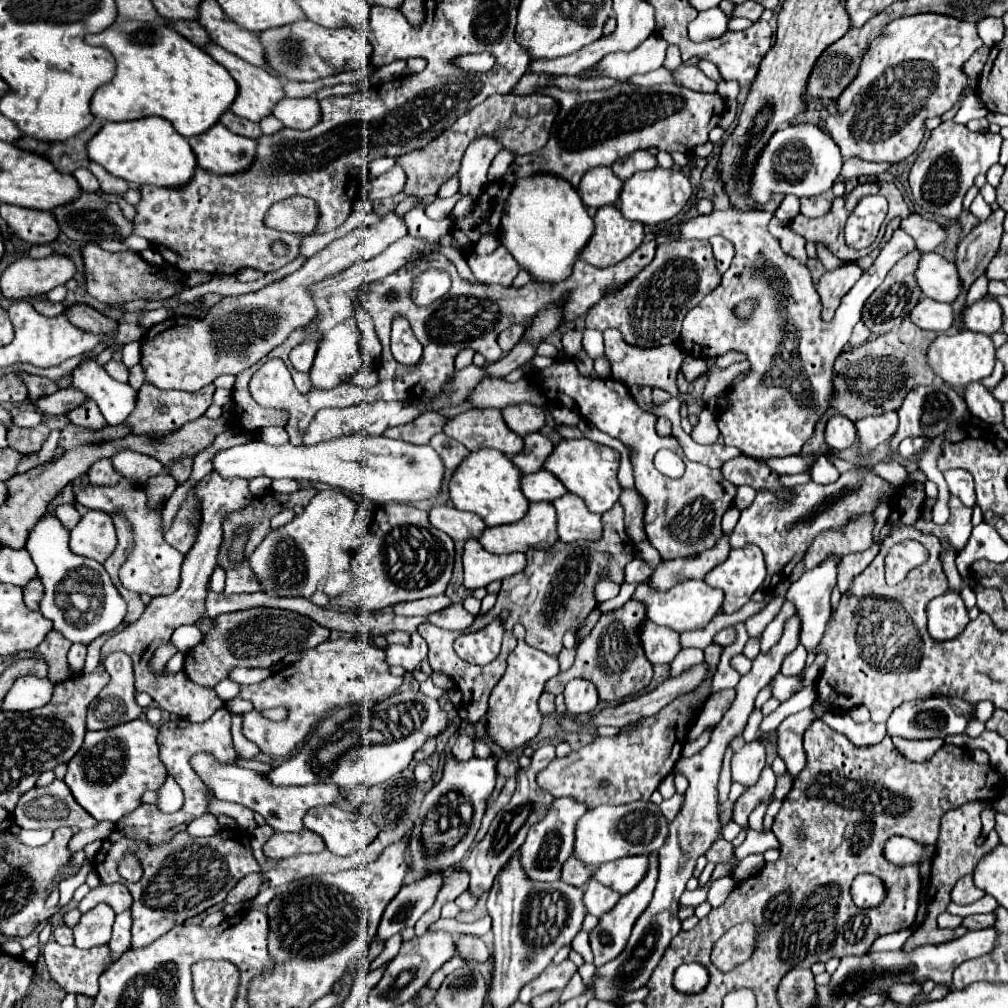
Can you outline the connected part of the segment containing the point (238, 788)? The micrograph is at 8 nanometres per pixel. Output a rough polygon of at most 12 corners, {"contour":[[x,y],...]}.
{"contour":[[209,753],[193,769],[217,799],[265,817],[279,833],[303,829],[309,809],[337,805],[333,783],[273,787],[267,775],[221,767]]}

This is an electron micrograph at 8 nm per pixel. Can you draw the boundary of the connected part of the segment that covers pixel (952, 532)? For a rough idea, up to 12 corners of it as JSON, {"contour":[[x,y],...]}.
{"contour":[[949,495],[951,517],[945,525],[919,519],[921,533],[949,541],[959,553],[971,535],[971,509]]}

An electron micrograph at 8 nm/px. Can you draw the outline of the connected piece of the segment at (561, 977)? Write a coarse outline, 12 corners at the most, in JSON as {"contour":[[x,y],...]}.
{"contour":[[571,959],[549,965],[527,983],[519,1001],[529,1003],[545,991],[563,991],[577,971]]}

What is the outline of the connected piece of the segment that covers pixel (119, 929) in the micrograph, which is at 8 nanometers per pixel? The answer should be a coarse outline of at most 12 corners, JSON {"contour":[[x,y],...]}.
{"contour":[[131,911],[119,913],[109,949],[117,961],[131,943]]}

